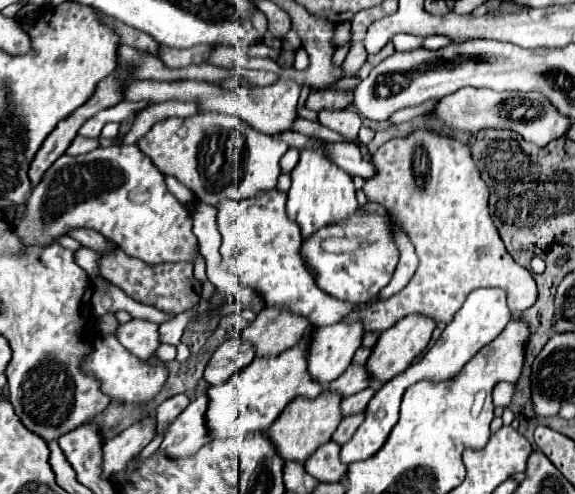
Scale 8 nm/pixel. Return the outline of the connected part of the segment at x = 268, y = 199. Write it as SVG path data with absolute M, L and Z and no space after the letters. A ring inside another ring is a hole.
M277 189L263 193L253 199L231 201L225 199L217 207L217 227L221 233L219 253L223 257L223 269L235 273L239 283L245 287L257 289L267 305L285 305L293 313L301 313L313 325L333 325L343 321L343 315L351 311L351 307L363 307L361 303L339 301L327 293L323 293L311 273L305 269L299 257L301 247L301 231L297 223L291 223L285 215L287 195Z

